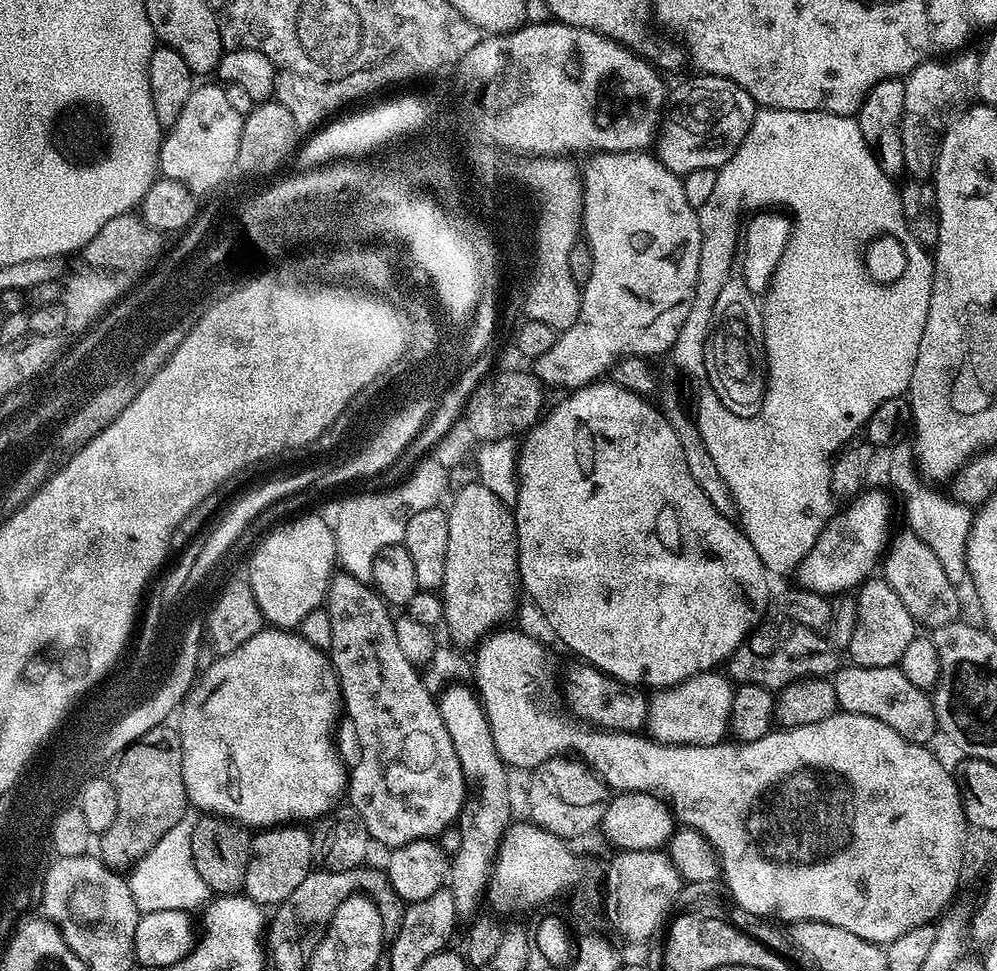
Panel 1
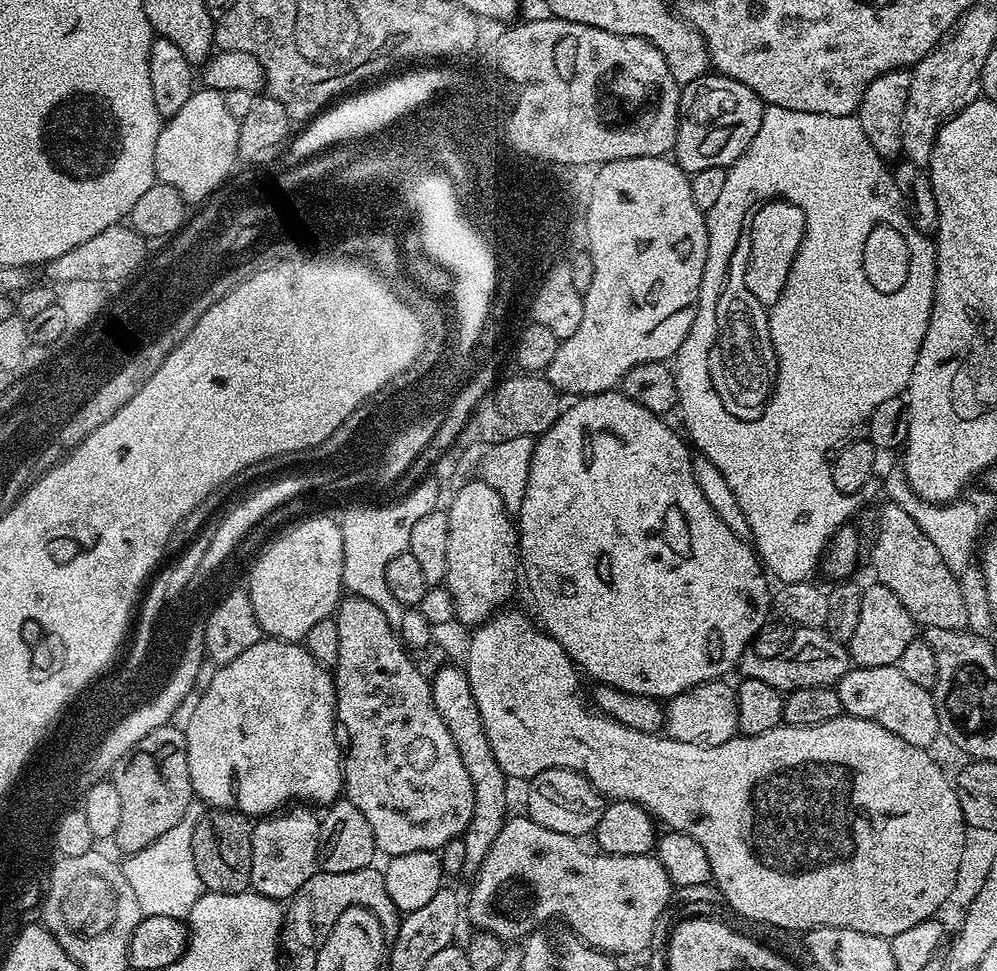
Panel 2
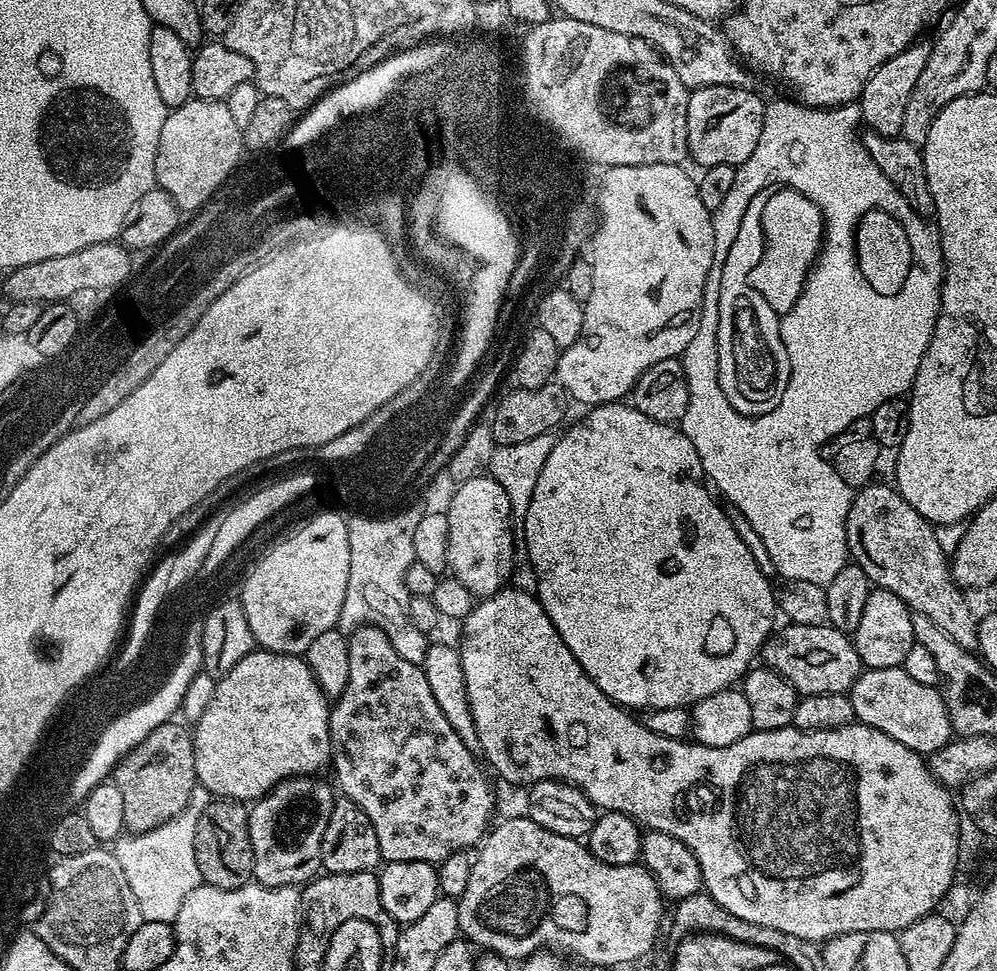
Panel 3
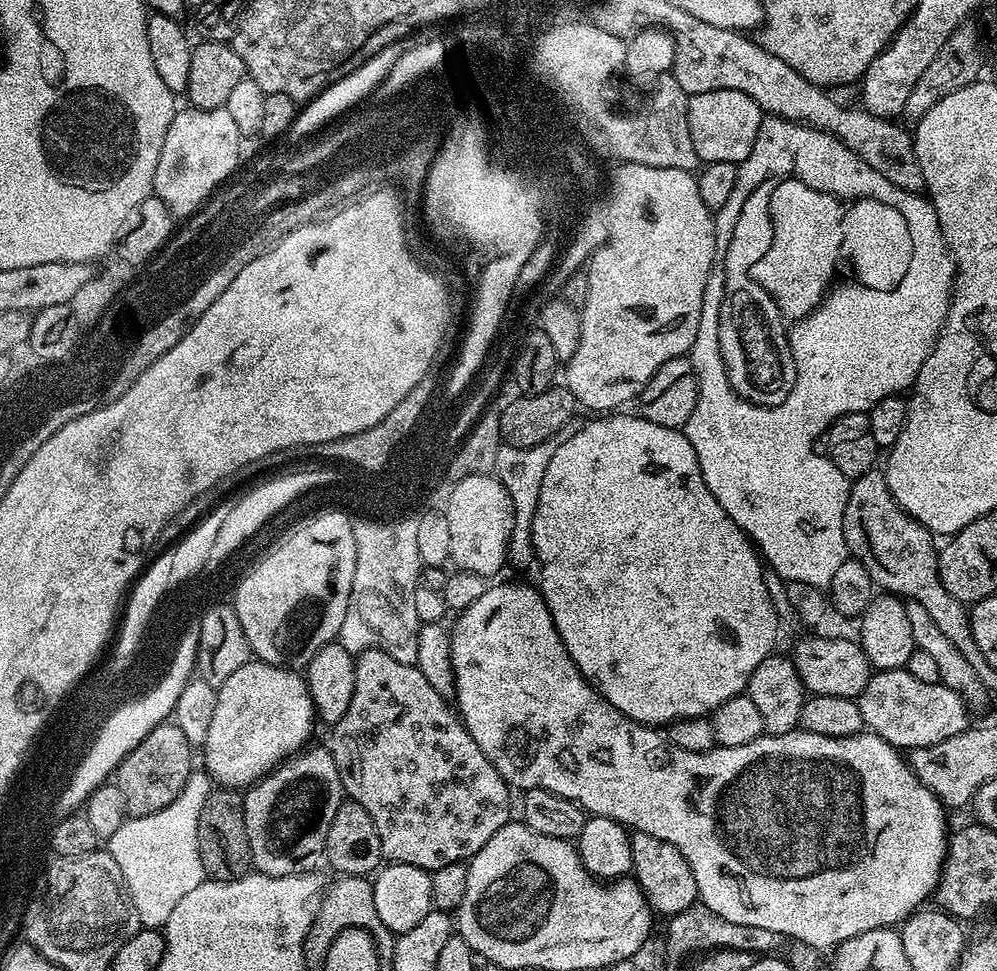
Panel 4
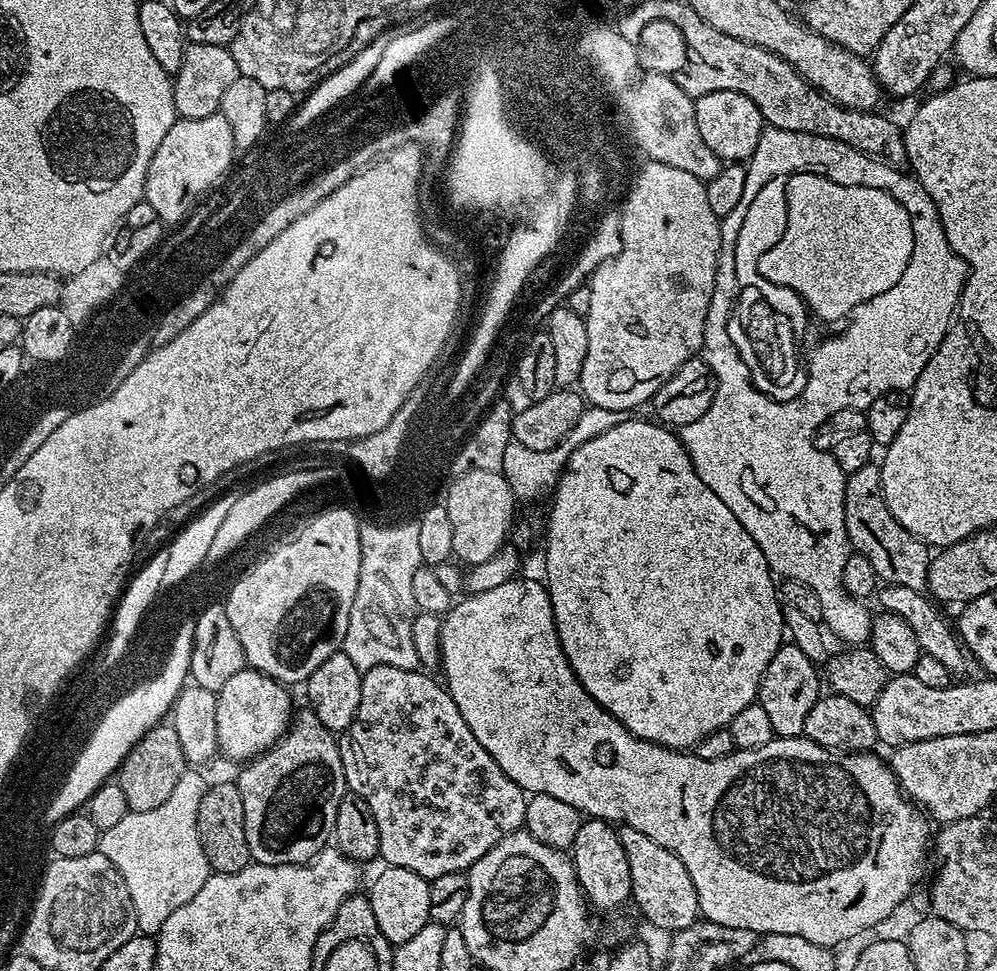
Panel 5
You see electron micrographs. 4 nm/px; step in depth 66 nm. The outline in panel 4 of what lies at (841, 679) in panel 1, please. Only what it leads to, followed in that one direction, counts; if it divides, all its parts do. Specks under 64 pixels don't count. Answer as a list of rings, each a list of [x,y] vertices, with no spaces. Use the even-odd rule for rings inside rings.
[[[907,667],[873,671],[858,703],[865,729],[887,744],[892,744],[897,750],[911,750],[946,742],[946,738],[954,738],[954,734],[964,731],[970,724],[969,705],[965,704],[960,695],[945,684],[918,682],[918,678],[914,678]]]

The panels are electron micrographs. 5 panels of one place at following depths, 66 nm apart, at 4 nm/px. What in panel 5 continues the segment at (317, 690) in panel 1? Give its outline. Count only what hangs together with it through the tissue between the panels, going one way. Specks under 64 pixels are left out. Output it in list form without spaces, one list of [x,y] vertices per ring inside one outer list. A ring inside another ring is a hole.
[[[247,666],[234,674],[234,678],[229,678],[226,686],[216,693],[219,751],[232,760],[247,762],[262,755],[270,745],[278,743],[294,715],[292,696],[288,692],[291,691],[274,678]]]

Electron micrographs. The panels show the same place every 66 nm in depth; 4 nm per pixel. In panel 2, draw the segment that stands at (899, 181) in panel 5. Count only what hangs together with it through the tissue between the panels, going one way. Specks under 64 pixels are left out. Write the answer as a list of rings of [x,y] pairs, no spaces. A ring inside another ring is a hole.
[[[771,106],[765,107],[762,114],[762,124],[758,126],[758,132],[754,134],[754,138],[750,142],[750,146],[737,158],[733,164],[725,171],[724,181],[718,190],[718,198],[714,198],[714,206],[710,206],[710,210],[706,214],[708,221],[708,245],[706,246],[706,266],[702,270],[702,282],[700,283],[700,297],[696,303],[696,313],[694,314],[694,322],[690,326],[690,332],[686,334],[686,338],[682,342],[682,346],[676,351],[674,357],[674,371],[676,374],[676,394],[678,397],[678,412],[684,415],[684,426],[687,437],[694,445],[695,451],[704,455],[722,472],[722,477],[734,492],[735,498],[738,498],[738,503],[742,506],[742,511],[746,514],[746,521],[750,524],[752,531],[751,543],[754,545],[754,551],[763,567],[767,569],[773,577],[777,576],[777,581],[789,584],[790,582],[798,582],[799,580],[809,579],[813,574],[812,571],[817,571],[818,565],[821,563],[824,549],[828,546],[828,541],[831,540],[832,535],[838,529],[843,527],[851,518],[852,511],[856,508],[858,502],[856,496],[847,496],[838,490],[838,486],[834,486],[834,478],[832,477],[832,466],[829,460],[830,453],[841,442],[847,441],[853,435],[852,432],[856,427],[863,425],[870,418],[870,414],[874,414],[874,410],[881,402],[886,402],[886,398],[894,398],[895,396],[904,396],[908,391],[908,383],[910,382],[910,374],[914,374],[914,362],[918,362],[918,350],[922,346],[922,338],[926,338],[926,326],[930,322],[930,314],[932,313],[932,303],[934,302],[934,286],[936,285],[936,246],[931,239],[928,240],[919,232],[918,229],[912,225],[913,217],[910,215],[909,209],[906,207],[904,195],[898,190],[896,185],[895,175],[886,169],[885,161],[880,159],[880,155],[874,150],[874,146],[870,146],[870,142],[866,138],[866,134],[862,134],[862,126],[859,119],[855,115],[851,116],[827,116],[826,114],[810,114],[802,110],[786,110],[785,108],[773,108]],[[772,192],[784,192],[784,196],[792,196],[792,200],[796,200],[796,204],[800,204],[800,208],[804,208],[804,212],[808,212],[808,244],[804,244],[804,252],[799,252],[798,255],[791,257],[790,264],[792,269],[787,269],[786,279],[783,281],[784,300],[776,300],[780,304],[780,308],[776,308],[776,316],[772,316],[772,336],[776,336],[776,348],[780,348],[780,392],[776,392],[776,400],[772,400],[772,412],[768,412],[768,416],[764,416],[764,420],[760,420],[760,424],[740,424],[740,420],[732,420],[732,416],[728,416],[728,412],[724,412],[724,408],[720,408],[720,400],[716,400],[716,392],[712,392],[712,388],[708,388],[708,344],[712,344],[712,304],[716,304],[716,292],[720,292],[720,272],[724,272],[724,264],[728,264],[728,252],[732,252],[732,244],[736,244],[736,228],[740,228],[740,216],[744,216],[744,208],[748,208],[748,204],[752,204],[752,200],[756,200],[756,196],[772,196]],[[876,220],[888,220],[888,224],[896,224],[896,228],[900,228],[900,232],[904,232],[904,236],[908,236],[908,248],[912,248],[912,276],[908,276],[908,284],[904,284],[904,288],[900,288],[900,292],[896,292],[896,296],[876,296],[876,292],[872,292],[872,288],[868,288],[868,284],[864,284],[864,276],[860,276],[860,244],[864,244],[864,236],[868,236],[868,228],[872,228],[872,224],[876,224]]]

